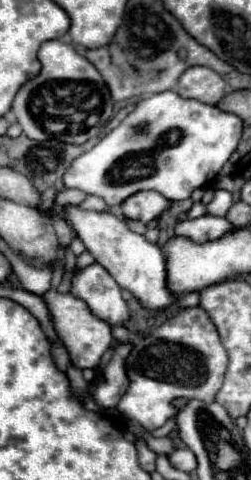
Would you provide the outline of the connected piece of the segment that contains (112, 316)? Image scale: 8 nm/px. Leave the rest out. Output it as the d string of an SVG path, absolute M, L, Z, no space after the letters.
M99 263L83 269L75 279L71 293L87 301L97 317L103 317L109 325L121 325L129 319L127 303L121 297L121 287Z

